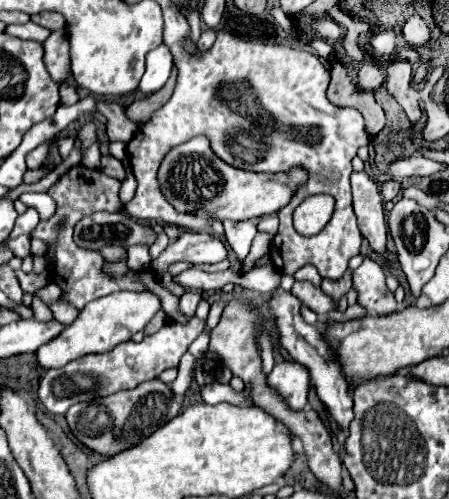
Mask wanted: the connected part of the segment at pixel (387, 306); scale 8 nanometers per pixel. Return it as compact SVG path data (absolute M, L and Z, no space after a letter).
M366 257L354 271L354 287L358 291L358 303L364 305L368 313L390 315L398 311L398 303L384 283L382 267L370 257Z

